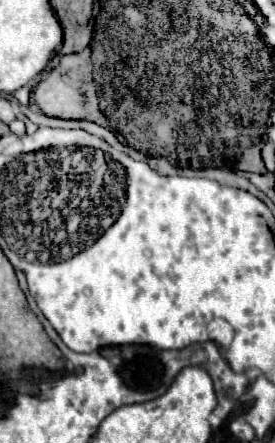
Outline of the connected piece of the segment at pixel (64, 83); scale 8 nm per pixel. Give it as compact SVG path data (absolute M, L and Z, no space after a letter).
M83 50L79 54L63 56L59 74L55 78L49 76L49 80L43 80L35 94L35 102L41 108L45 116L55 116L55 118L65 118L65 120L89 120L99 126L107 126L105 116L99 110L99 98L97 98L97 88L93 82L93 64L91 64L91 50Z

